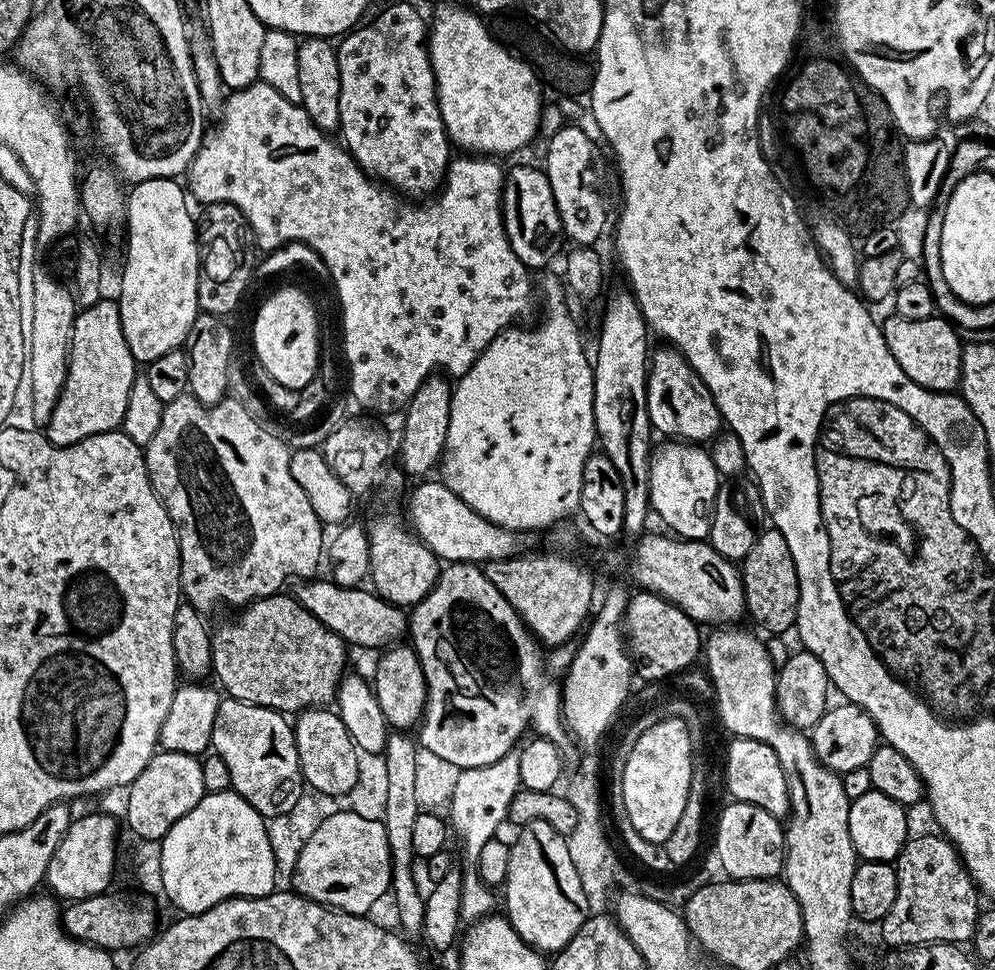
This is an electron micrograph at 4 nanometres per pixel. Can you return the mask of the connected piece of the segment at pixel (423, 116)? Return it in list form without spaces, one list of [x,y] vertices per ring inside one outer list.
[[[392,4],[382,9],[376,20],[366,24],[353,28],[338,44],[338,71],[341,75],[338,132],[344,135],[343,147],[352,153],[360,169],[379,183],[408,198],[427,197],[443,185],[448,175],[450,141],[436,97],[425,13],[423,16],[412,4]]]

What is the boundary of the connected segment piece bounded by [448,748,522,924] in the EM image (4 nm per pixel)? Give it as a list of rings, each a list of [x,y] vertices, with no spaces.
[[[512,749],[506,753],[498,762],[491,763],[490,766],[474,767],[461,769],[456,777],[453,779],[453,794],[448,803],[448,818],[453,828],[453,831],[462,837],[462,866],[460,873],[463,878],[462,886],[462,910],[460,911],[460,917],[465,923],[475,923],[482,917],[489,915],[495,911],[495,904],[498,904],[498,898],[493,894],[495,892],[484,879],[481,877],[478,870],[477,862],[483,846],[486,846],[486,842],[495,839],[495,836],[499,833],[498,828],[502,822],[507,821],[510,802],[513,801],[514,794],[521,788],[521,774],[519,773],[518,758],[520,757],[519,749]]]

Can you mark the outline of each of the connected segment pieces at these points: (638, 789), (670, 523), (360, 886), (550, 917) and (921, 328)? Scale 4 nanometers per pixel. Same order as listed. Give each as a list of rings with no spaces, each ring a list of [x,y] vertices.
[[[666,717],[646,730],[626,758],[621,776],[623,803],[631,825],[648,842],[663,845],[674,826],[678,826],[691,790],[693,757],[686,722],[678,717]]]
[[[664,442],[652,453],[650,462],[650,508],[660,515],[665,529],[685,540],[708,540],[712,528],[712,507],[722,478],[707,447],[692,442]]]
[[[354,812],[333,814],[326,818],[318,830],[310,835],[298,854],[296,868],[292,872],[290,884],[299,895],[338,912],[349,912],[355,916],[371,913],[371,908],[380,899],[389,895],[392,887],[392,859],[390,858],[390,842],[386,838],[383,820],[362,818]]]
[[[535,820],[523,825],[519,829],[516,841],[510,844],[510,870],[508,879],[502,885],[502,904],[505,904],[508,921],[518,930],[518,934],[531,948],[536,949],[541,954],[555,954],[564,949],[578,934],[578,930],[588,919],[590,911],[588,909],[586,893],[582,888],[582,881],[573,865],[567,850],[565,835],[554,830],[550,822],[545,820]]]
[[[889,314],[882,320],[882,327],[894,362],[902,366],[915,384],[931,392],[952,392],[959,385],[965,345],[960,344],[961,333],[950,320],[940,314],[933,314],[930,318],[902,318]]]

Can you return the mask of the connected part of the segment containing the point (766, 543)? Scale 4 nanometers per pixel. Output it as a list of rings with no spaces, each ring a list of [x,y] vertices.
[[[765,527],[739,569],[744,587],[744,607],[747,615],[752,615],[753,622],[757,624],[755,627],[765,628],[768,632],[791,633],[796,626],[800,591],[796,563],[794,558],[790,558],[790,546],[786,546],[786,538],[782,538],[777,528]]]

